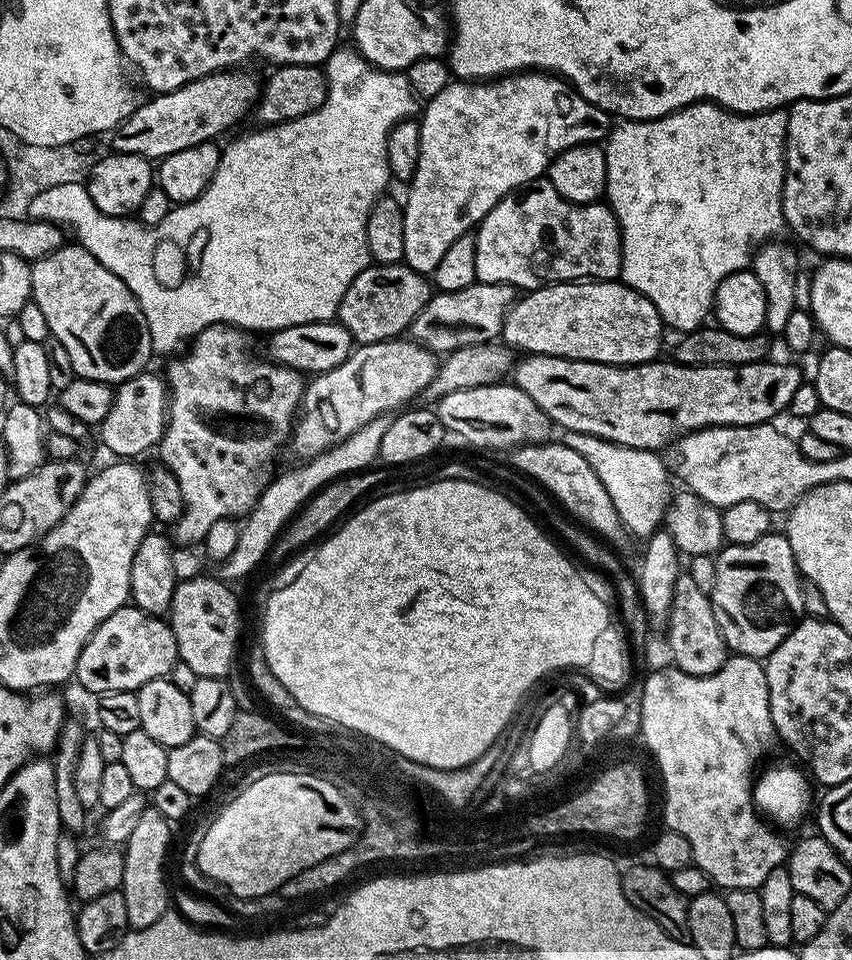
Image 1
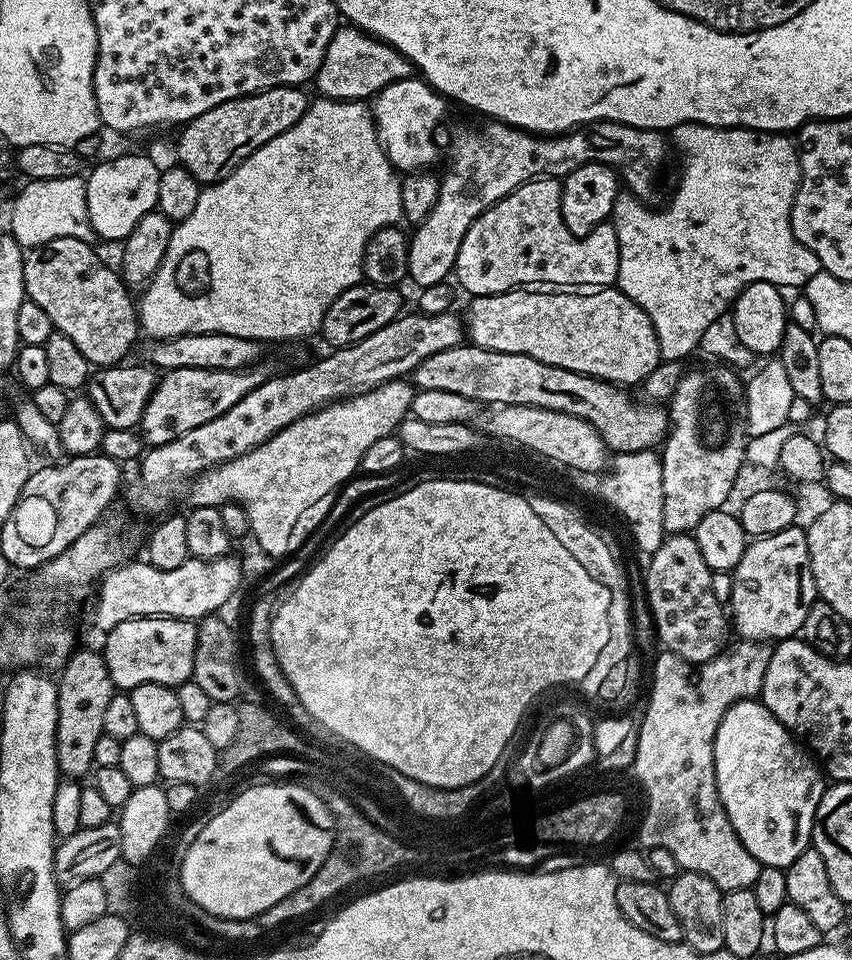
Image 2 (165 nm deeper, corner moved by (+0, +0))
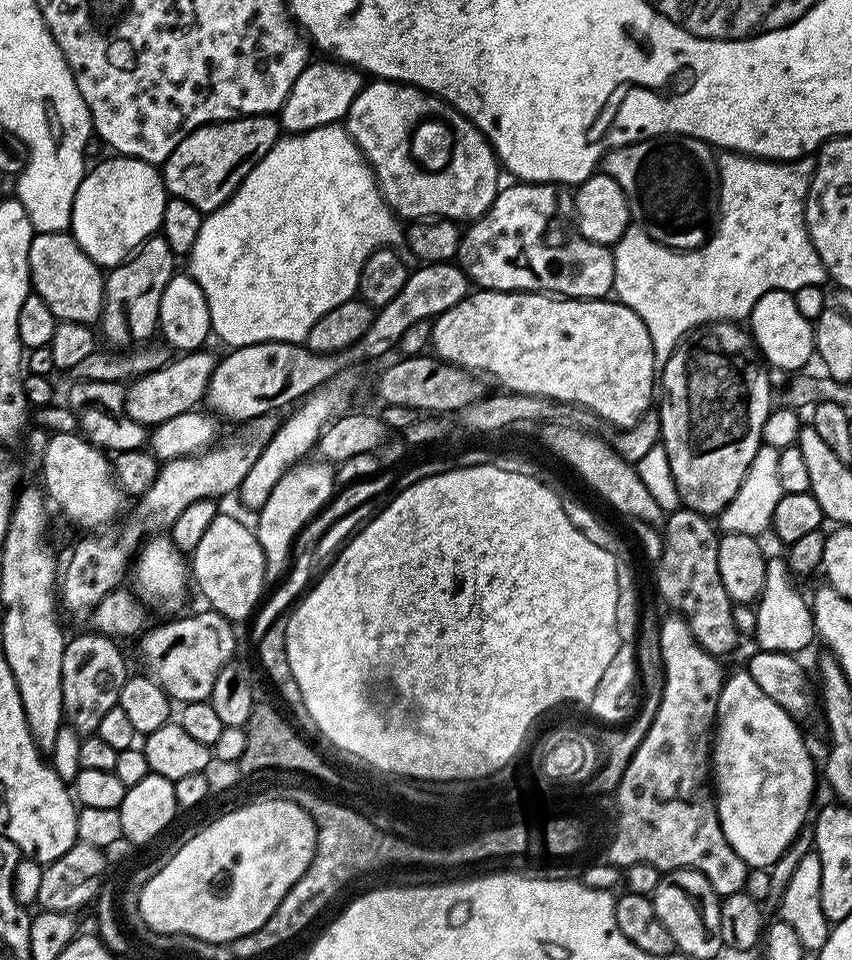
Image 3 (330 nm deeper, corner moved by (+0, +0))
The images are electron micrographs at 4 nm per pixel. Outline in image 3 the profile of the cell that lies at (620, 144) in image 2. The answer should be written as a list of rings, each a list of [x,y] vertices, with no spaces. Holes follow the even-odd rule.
[[[651,136],[648,140],[639,140],[607,152],[602,161],[602,171],[622,186],[628,214],[635,227],[650,234],[650,238],[659,244],[687,250],[700,247],[708,239],[714,227],[713,216],[720,203],[720,175],[716,169],[716,156],[706,142],[693,136]]]

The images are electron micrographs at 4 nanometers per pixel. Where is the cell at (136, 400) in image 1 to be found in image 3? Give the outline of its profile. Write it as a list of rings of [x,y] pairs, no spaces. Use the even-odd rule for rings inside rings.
[[[421,263],[416,267],[409,271],[402,291],[373,315],[370,330],[366,330],[366,334],[362,334],[362,338],[358,338],[358,342],[349,348],[337,352],[316,352],[304,344],[271,340],[225,351],[225,356],[221,355],[216,361],[216,369],[204,395],[207,411],[217,417],[225,416],[228,420],[239,422],[279,413],[279,408],[304,400],[340,370],[352,365],[360,366],[366,360],[376,360],[386,355],[395,344],[397,347],[403,341],[406,330],[410,330],[414,322],[433,321],[468,296],[470,281],[459,263]]]

